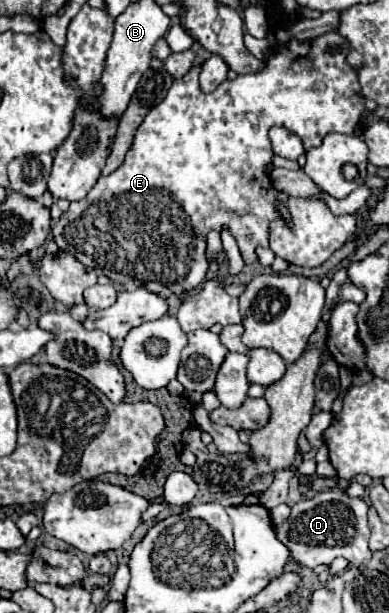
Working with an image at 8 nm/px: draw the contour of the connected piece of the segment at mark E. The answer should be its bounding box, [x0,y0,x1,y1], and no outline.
[52,30,364,294]

